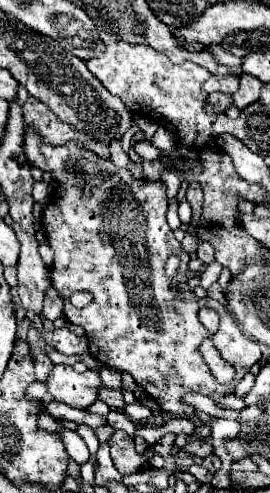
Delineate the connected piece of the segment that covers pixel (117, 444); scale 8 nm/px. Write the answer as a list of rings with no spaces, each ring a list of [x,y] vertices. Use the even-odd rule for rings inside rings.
[[[115,431],[109,437],[109,447],[111,447],[113,465],[121,475],[133,475],[133,473],[141,471],[143,465],[149,465],[143,459],[143,455],[137,455],[133,439],[123,431]]]

